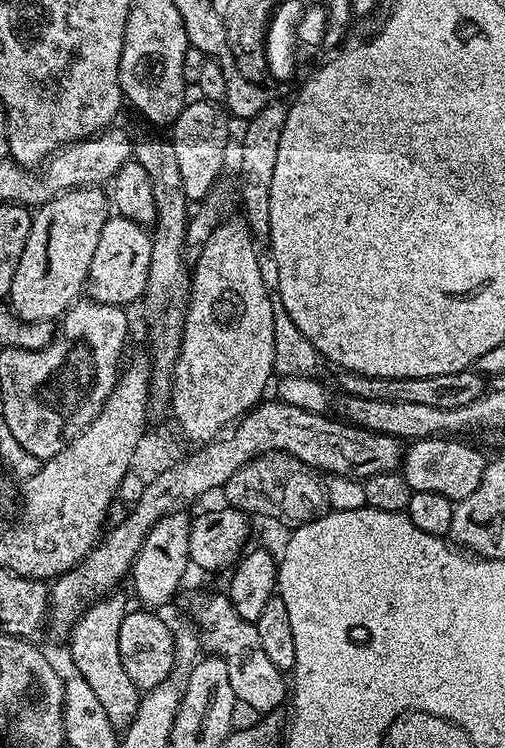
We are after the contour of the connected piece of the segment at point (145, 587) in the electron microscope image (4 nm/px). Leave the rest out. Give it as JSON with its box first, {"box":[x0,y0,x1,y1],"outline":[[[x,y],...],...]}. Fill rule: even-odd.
{"box":[130,514,190,610],"outline":[[[173,514],[163,516],[146,534],[144,545],[140,547],[140,552],[136,555],[136,560],[132,563],[130,581],[136,587],[136,596],[141,600],[141,605],[152,610],[160,610],[163,604],[168,604],[172,600],[172,595],[180,588],[180,583],[184,580],[184,575],[190,569],[188,558],[188,547],[190,546],[190,530],[188,525],[189,517],[184,514]]]}

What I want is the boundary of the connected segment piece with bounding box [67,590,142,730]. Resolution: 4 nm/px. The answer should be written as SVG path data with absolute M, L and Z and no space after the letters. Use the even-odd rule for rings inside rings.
M113 590L100 600L87 605L84 611L76 620L72 627L68 640L68 652L72 655L72 664L75 675L86 678L86 683L94 689L94 694L98 697L98 702L102 702L102 710L106 710L106 718L112 723L112 727L117 730L123 730L130 726L134 714L138 714L140 697L142 695L140 688L130 682L130 674L126 674L126 669L122 666L122 654L118 654L118 630L122 630L122 618L126 611L124 605L124 596L120 590Z

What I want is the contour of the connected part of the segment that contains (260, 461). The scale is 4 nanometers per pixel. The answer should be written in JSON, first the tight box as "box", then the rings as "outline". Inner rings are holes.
{"box":[222,452,326,526],"outline":[[[264,452],[248,460],[227,480],[222,489],[227,507],[256,516],[269,516],[287,526],[309,524],[326,508],[325,481],[315,468],[285,452]]]}

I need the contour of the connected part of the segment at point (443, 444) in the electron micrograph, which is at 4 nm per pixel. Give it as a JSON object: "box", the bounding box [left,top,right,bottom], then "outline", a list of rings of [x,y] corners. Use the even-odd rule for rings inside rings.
{"box":[402,436,486,502],"outline":[[[431,436],[429,440],[413,440],[407,445],[402,471],[413,492],[442,494],[447,500],[455,502],[466,498],[466,494],[474,494],[474,490],[478,490],[486,456],[460,440],[463,439]]]}

